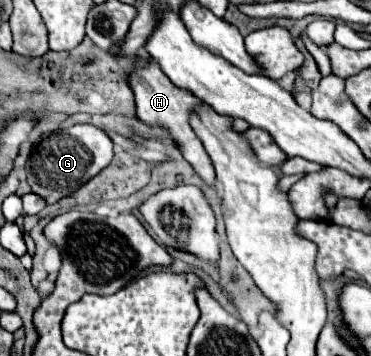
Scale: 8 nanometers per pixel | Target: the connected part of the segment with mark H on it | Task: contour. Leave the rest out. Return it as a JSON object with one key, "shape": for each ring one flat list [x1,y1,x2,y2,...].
{"shape":[[151,62,145,68,135,68,129,76,129,84,135,92,135,104,137,104,137,118,143,120,149,126,161,126,163,130,167,130,171,134,171,138,175,140,175,144,179,146,183,158,195,168,195,172,203,178,205,184,213,186,215,184,215,168,211,166,211,158,207,154,207,150,203,148,201,140,195,136,193,128,189,126,189,118,195,106,201,106,203,102,197,100,191,92,177,88,165,74,163,70]]}

